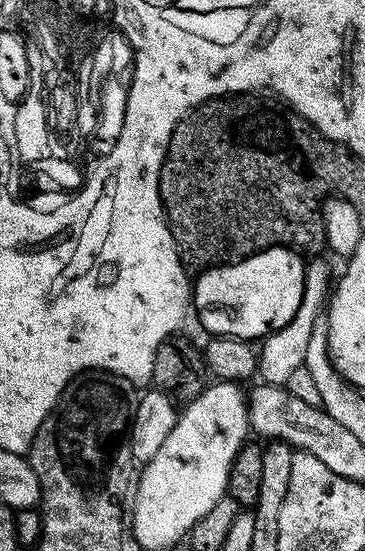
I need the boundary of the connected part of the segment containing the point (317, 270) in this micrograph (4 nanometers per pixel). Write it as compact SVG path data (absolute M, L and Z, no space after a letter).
M311 257L305 265L302 302L299 303L294 318L286 326L272 332L261 341L262 346L259 347L257 357L257 371L259 377L267 384L287 385L294 372L304 366L308 341L316 322L319 321L332 286L330 264L322 257Z

